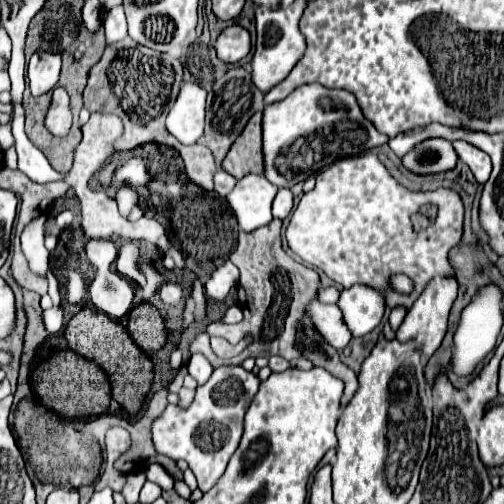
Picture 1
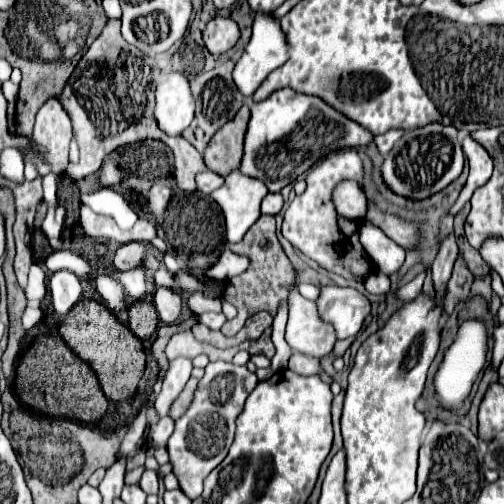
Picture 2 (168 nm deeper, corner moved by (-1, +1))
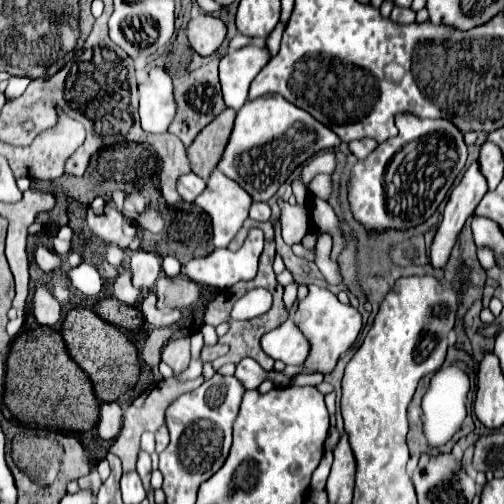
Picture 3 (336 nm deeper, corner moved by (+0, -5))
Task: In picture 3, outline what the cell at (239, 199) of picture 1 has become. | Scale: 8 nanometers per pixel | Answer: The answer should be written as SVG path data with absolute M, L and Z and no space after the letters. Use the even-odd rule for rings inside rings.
M213 170L207 188L195 198L195 204L211 218L215 248L225 248L245 222L251 198L223 172Z

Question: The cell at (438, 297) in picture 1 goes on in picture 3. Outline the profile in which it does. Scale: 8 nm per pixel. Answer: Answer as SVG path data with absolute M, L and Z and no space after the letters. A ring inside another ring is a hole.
M475 162L467 168L461 182L453 188L449 202L445 206L445 212L443 212L443 220L433 236L431 264L435 268L445 266L459 230L463 228L465 220L475 212L475 208L485 192L487 192L487 180L481 174L479 162Z

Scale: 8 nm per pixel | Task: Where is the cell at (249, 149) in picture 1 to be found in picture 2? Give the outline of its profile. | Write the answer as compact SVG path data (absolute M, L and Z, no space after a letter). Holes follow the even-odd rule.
M242 106L240 114L228 124L224 124L216 138L208 144L208 150L204 152L204 162L210 170L214 170L220 176L228 176L230 172L240 168L242 156L244 156L244 136L248 130L250 120L250 108Z

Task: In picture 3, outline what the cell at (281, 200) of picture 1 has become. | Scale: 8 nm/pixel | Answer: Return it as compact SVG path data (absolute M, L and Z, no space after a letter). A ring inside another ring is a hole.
M253 202L251 208L249 208L249 218L253 220L259 220L259 222L267 222L271 216L271 210L265 202Z

